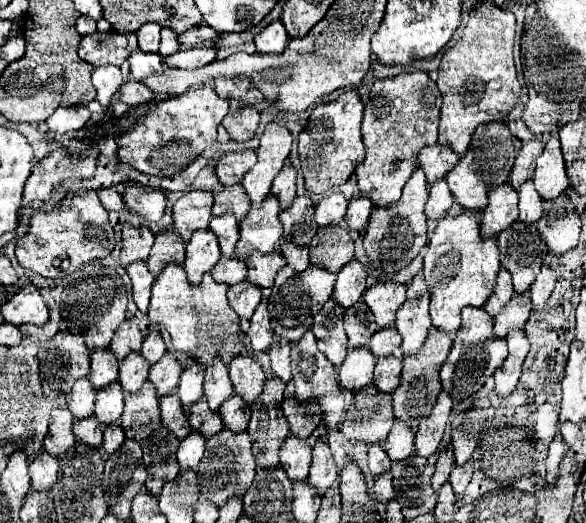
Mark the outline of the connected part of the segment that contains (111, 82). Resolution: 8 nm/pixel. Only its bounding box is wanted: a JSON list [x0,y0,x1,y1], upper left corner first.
[92,65,122,107]

